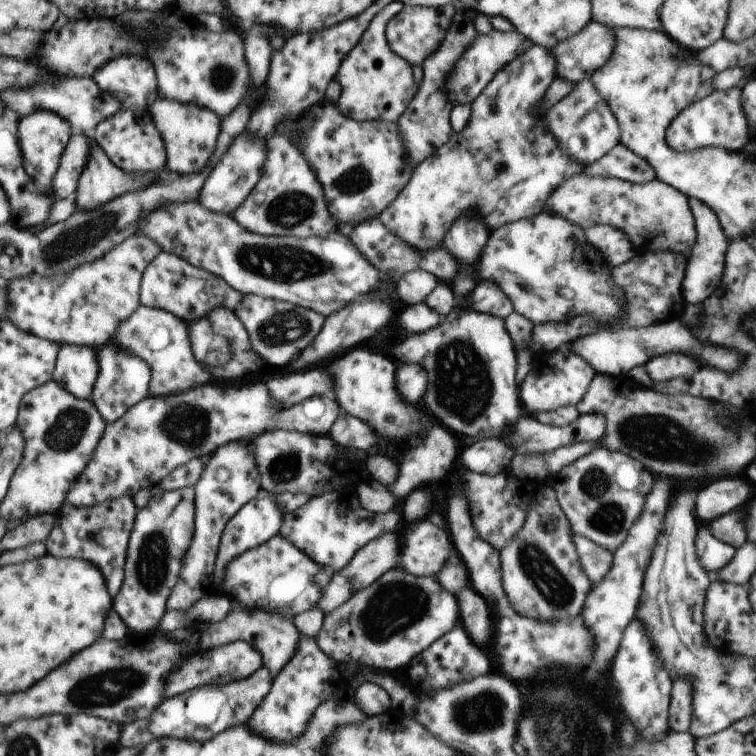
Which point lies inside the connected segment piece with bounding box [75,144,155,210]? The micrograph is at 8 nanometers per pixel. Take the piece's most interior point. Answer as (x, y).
(100, 181)

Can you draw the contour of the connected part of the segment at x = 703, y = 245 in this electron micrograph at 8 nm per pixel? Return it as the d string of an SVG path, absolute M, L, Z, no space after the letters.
M688 197L688 204L694 214L697 239L688 257L686 278L684 278L682 286L684 286L684 298L690 304L698 304L700 300L706 300L712 294L714 286L720 282L722 268L724 268L724 252L726 252L728 244L726 244L726 234L718 222L716 214L696 198Z

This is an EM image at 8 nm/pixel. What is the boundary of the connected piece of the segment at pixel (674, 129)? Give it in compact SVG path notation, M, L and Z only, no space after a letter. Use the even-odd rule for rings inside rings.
M742 89L718 90L694 102L676 115L666 129L666 144L676 152L689 153L704 146L722 146L726 150L741 151L753 142L748 134L748 118L742 108Z

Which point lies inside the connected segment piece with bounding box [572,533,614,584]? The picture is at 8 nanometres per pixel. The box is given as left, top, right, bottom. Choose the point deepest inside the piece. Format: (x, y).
(596, 561)

